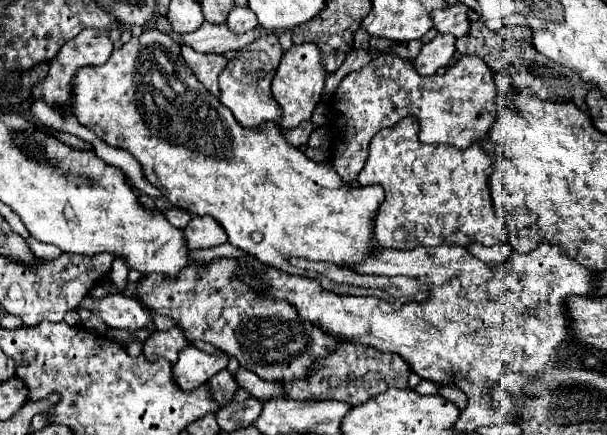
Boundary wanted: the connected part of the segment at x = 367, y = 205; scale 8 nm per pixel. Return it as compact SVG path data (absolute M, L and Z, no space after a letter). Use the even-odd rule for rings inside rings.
M150 30L150 32L142 32L138 38L130 38L122 48L114 50L112 56L108 58L108 62L104 66L86 66L86 68L80 68L80 72L76 74L76 80L72 80L72 106L74 106L74 116L78 118L78 122L86 128L90 128L96 136L100 136L108 146L114 146L114 148L122 148L122 150L128 150L140 164L142 164L142 170L144 170L144 176L146 180L164 190L164 196L176 206L176 208L182 208L190 214L196 214L196 216L212 216L228 234L228 242L234 244L236 248L256 256L262 264L268 264L272 268L278 268L282 272L288 272L288 274L296 274L298 268L290 266L286 260L288 256L296 256L296 258L306 258L306 260L322 260L322 262L332 262L332 264L346 264L346 262L360 262L364 258L370 256L376 240L372 236L372 230L374 230L374 224L372 224L372 214L378 210L378 204L382 202L384 198L384 192L378 184L372 184L372 186L362 186L362 188L352 188L348 186L348 190L342 190L344 188L344 182L342 178L336 174L334 168L330 168L330 164L318 164L310 158L306 158L306 154L300 150L300 148L294 148L286 142L284 134L278 130L276 122L264 122L262 128L242 128L242 124L232 116L232 112L220 104L220 100L216 96L212 96L194 76L194 72L188 68L188 64L182 60L180 56L180 44L160 32L160 30ZM254 232L260 232L262 234L262 240L256 242L252 238Z

